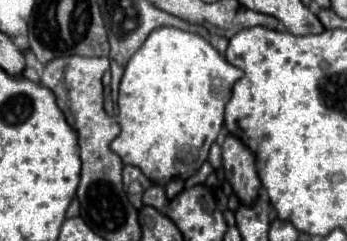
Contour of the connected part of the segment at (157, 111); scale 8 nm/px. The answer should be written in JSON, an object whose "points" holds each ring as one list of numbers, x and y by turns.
{"points":[[159,28,151,32,143,48,129,60,119,86,119,126,121,132,113,142,111,150,123,160,141,168,153,182,165,184,173,178,189,178,195,174,209,156,211,144,217,140,223,128,223,110,231,98,233,84,243,72,231,64,201,36,183,32,177,28]]}

